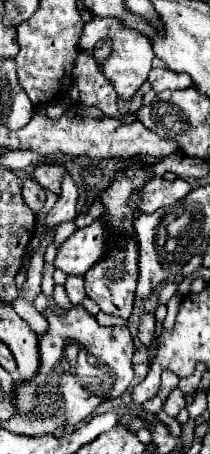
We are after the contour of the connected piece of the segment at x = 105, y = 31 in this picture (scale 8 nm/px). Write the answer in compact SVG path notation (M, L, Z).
M93 17L91 21L87 21L83 25L81 35L79 35L79 49L89 53L89 55L93 55L93 49L95 49L95 45L99 41L103 41L103 43L109 41L111 43L111 55L107 57L105 63L101 63L101 73L115 87L117 97L121 101L129 101L149 77L151 59L155 57L153 55L153 47L151 47L151 43L149 43L149 39L145 35L123 27L121 23L117 23L117 19L111 19L111 17L103 17L103 19L101 17Z

